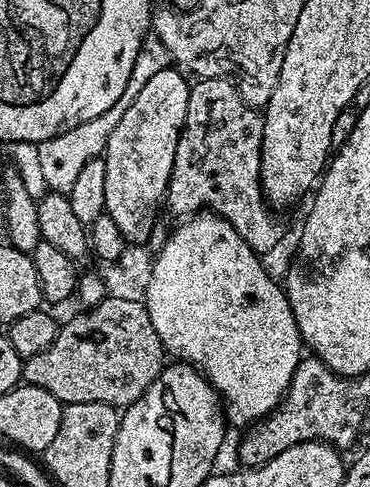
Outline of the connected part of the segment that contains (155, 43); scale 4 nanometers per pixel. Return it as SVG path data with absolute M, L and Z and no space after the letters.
M147 35L142 40L142 46L136 55L136 63L132 63L132 75L128 75L128 87L124 87L124 95L120 95L120 99L116 99L116 103L112 103L112 107L108 107L104 115L96 115L96 119L88 119L88 123L80 123L52 139L37 142L38 173L46 180L47 190L67 195L72 191L74 181L84 168L84 163L88 163L88 159L96 159L105 154L106 144L112 135L112 130L116 128L116 123L120 123L124 111L132 107L132 99L140 95L140 91L148 84L148 79L156 75L156 71L164 71L171 61L168 47L164 47L164 43L158 37Z

